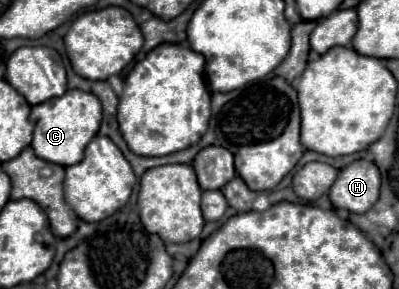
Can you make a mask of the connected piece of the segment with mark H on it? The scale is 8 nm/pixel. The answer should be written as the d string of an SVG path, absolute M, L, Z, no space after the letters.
M355 160L345 166L329 190L335 208L345 208L355 214L367 212L379 198L381 172L375 162Z

